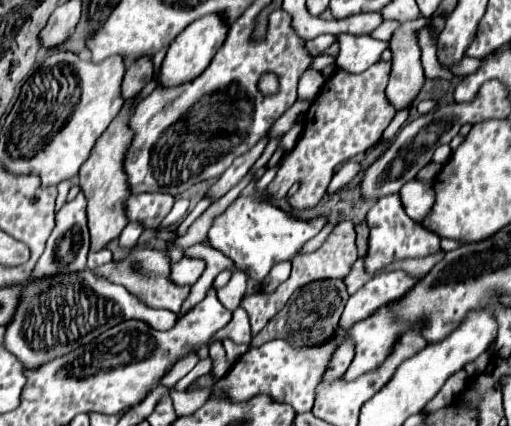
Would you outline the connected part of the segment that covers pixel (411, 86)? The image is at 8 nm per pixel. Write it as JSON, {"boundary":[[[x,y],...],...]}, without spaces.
{"boundary":[[[417,18],[413,22],[399,24],[393,32],[389,50],[393,52],[391,58],[391,76],[387,86],[387,98],[401,110],[409,106],[425,84],[425,74],[421,66],[421,48],[419,48],[419,32],[427,26],[429,20]]]}

